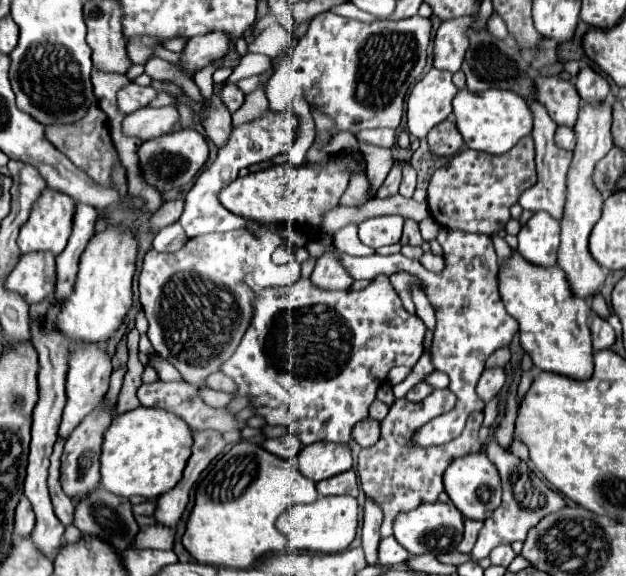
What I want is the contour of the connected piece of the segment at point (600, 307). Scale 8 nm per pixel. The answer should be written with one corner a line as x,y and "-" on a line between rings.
594,293
594,295
590,297
590,307
592,307
592,311
598,313
600,317
608,317
608,315
610,315
610,311
608,311
608,307
606,307
606,301
604,301
604,297
602,297
600,293

